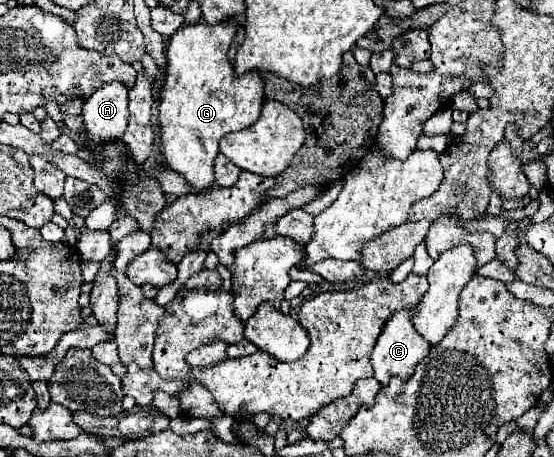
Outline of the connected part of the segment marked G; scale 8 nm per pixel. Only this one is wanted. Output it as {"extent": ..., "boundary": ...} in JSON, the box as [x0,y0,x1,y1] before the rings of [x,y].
{"extent":[158,21,264,191],"boundary":[[[236,21],[208,25],[184,25],[180,27],[166,45],[166,77],[164,87],[158,95],[158,127],[160,127],[160,153],[164,165],[182,175],[196,191],[208,191],[214,185],[214,159],[218,155],[218,141],[232,133],[246,129],[256,123],[264,103],[264,79],[258,73],[246,73],[242,77],[234,77],[234,65],[228,59],[228,47],[236,35]]]}

